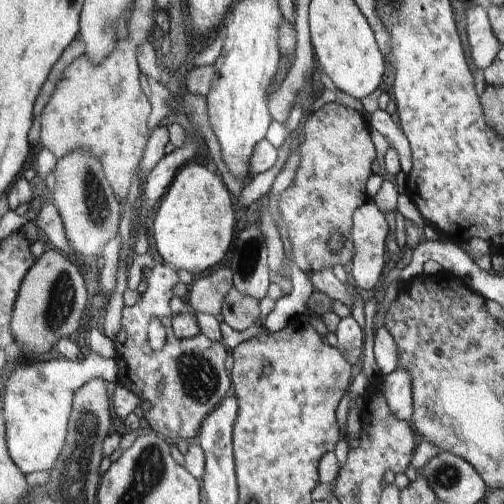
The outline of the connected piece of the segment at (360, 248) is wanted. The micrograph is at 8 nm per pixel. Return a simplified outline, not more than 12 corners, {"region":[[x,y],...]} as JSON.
{"region":[[372,198],[354,212],[352,276],[372,290],[382,276],[388,232]]}

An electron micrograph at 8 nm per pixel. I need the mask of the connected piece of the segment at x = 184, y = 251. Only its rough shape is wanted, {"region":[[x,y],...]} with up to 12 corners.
{"region":[[180,167],[152,222],[163,262],[225,262],[239,221],[223,179]]}

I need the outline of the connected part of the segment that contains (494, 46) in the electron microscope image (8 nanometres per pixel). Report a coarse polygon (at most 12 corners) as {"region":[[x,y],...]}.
{"region":[[470,8],[466,20],[472,60],[484,70],[500,52],[487,10]]}

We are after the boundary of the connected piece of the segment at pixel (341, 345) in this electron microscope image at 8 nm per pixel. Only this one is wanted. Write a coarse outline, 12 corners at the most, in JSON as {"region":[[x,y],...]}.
{"region":[[352,316],[340,319],[338,350],[350,364],[363,358],[365,332]]}

